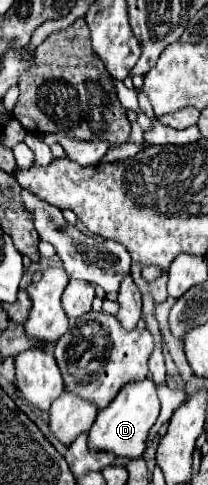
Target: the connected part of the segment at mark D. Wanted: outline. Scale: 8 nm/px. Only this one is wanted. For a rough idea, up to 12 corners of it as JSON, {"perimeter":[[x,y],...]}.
{"perimeter":[[152,379],[98,413],[90,449],[142,457],[160,415]]}

